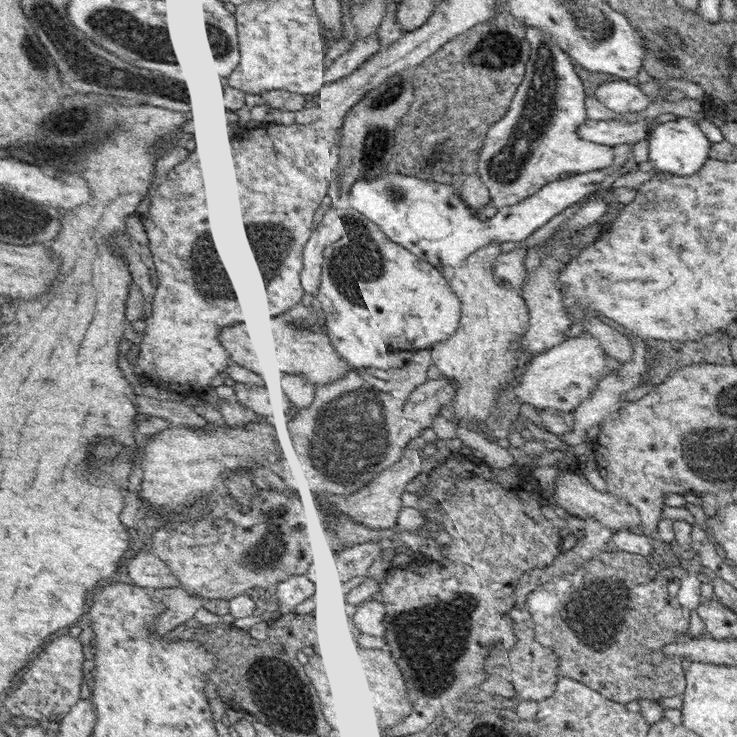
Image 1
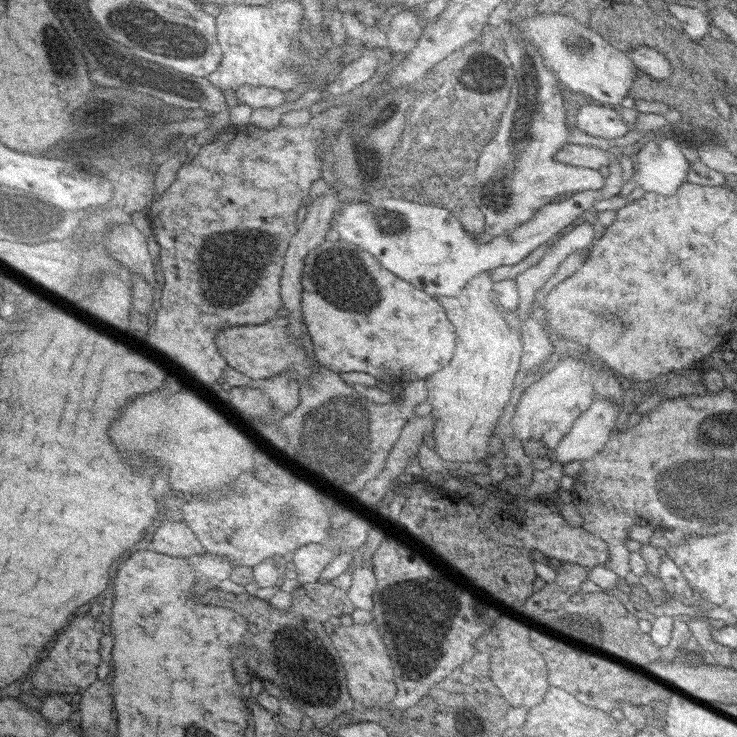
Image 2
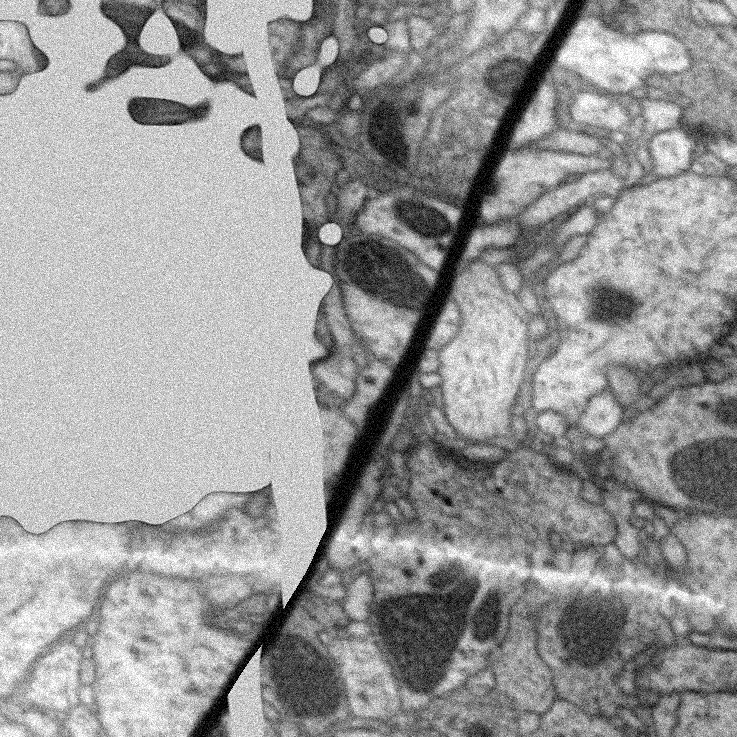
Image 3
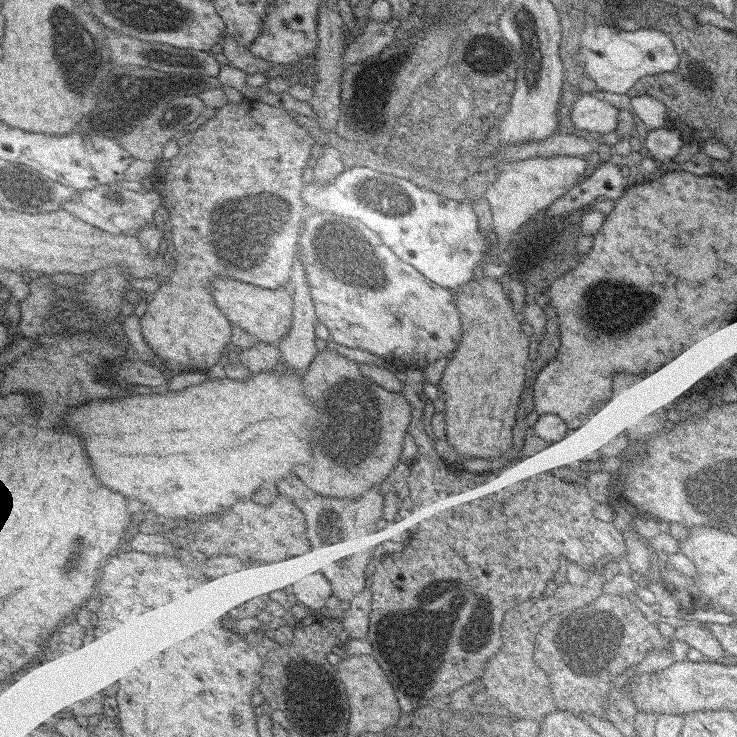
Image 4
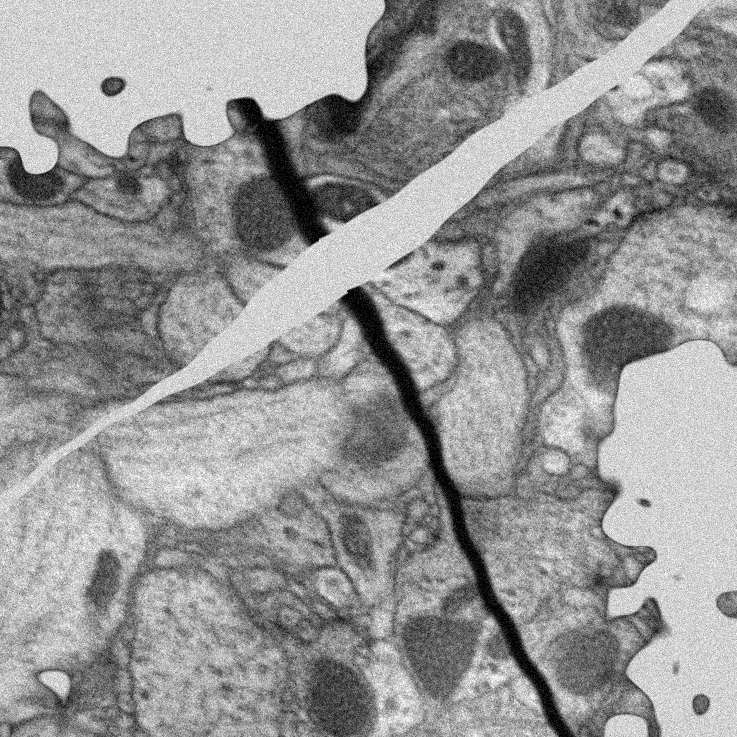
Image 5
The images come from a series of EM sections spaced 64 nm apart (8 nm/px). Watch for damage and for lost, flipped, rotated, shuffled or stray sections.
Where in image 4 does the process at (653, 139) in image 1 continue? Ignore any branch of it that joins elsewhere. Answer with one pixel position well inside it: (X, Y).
(663, 145)

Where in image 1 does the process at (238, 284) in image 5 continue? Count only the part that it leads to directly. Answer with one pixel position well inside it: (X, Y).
(293, 343)

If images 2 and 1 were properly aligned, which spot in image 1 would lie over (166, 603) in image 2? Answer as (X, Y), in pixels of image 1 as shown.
(145, 634)

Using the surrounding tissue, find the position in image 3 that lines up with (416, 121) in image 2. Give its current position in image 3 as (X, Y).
(437, 121)

